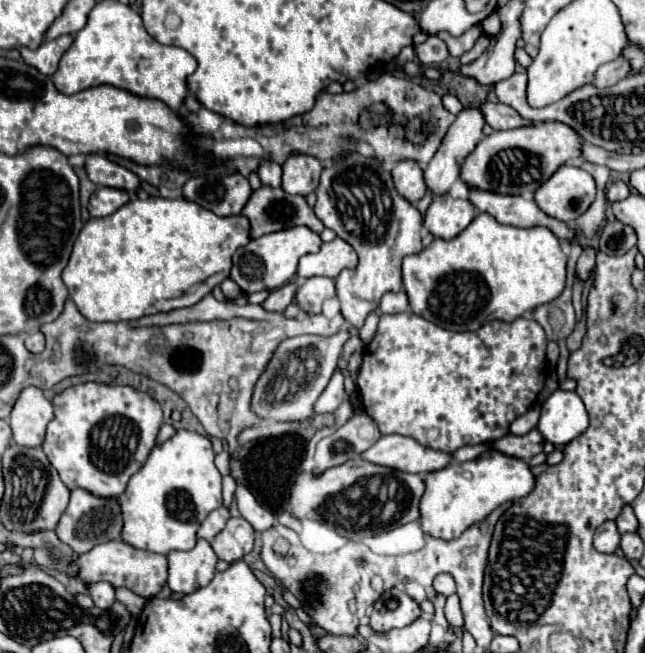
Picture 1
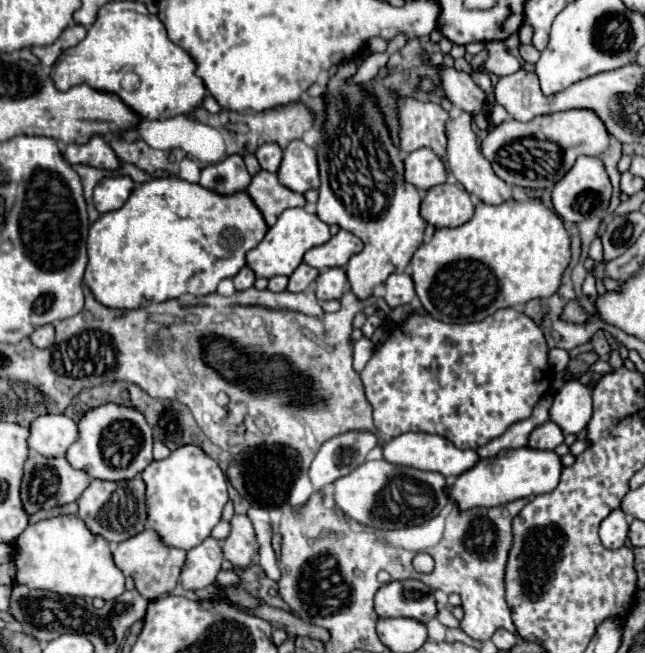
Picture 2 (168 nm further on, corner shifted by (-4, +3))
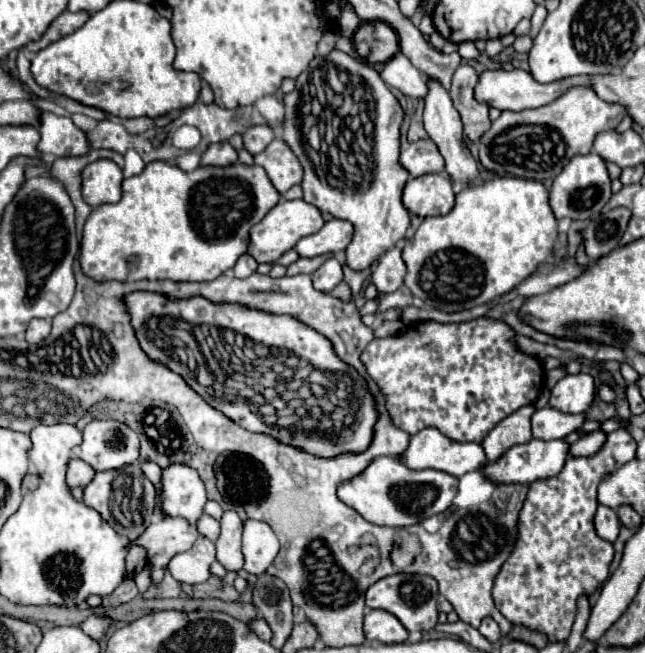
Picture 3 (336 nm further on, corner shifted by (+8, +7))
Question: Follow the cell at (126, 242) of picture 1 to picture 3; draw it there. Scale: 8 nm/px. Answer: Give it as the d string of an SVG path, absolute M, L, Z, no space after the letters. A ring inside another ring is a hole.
M162 160L150 162L146 164L146 168L142 170L142 174L136 174L132 178L126 178L122 182L122 200L116 204L102 204L98 208L92 210L92 214L88 216L84 230L82 230L82 242L80 242L80 268L86 276L90 276L96 282L136 282L136 280L174 280L174 282L208 282L214 280L218 276L222 276L228 268L232 268L236 264L236 260L246 252L248 246L248 230L258 224L272 206L276 206L280 200L280 194L274 190L272 182L268 180L266 172L260 166L242 166L242 164L234 164L228 168L204 168L198 166L192 172L182 172L176 166L170 166Z

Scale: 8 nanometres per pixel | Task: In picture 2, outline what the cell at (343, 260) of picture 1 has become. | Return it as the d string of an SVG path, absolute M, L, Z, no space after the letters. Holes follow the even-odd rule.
M340 230L336 236L332 236L326 244L320 244L316 248L310 248L304 254L304 262L322 270L332 266L346 266L348 260L362 250L362 240L354 236L348 230Z

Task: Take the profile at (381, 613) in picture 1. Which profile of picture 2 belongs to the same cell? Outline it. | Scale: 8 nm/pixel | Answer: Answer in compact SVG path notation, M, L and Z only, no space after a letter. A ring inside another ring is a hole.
M420 580L390 582L376 592L374 608L380 618L414 618L422 624L436 616L434 592Z

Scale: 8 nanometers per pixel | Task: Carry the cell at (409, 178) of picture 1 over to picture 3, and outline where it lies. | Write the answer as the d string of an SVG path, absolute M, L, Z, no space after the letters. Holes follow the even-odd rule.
M432 140L412 142L406 150L400 152L400 164L412 178L424 174L438 174L444 170L444 160Z

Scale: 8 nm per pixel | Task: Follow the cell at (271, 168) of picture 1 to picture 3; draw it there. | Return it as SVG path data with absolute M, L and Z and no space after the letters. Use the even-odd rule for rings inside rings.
M252 126L244 132L244 148L256 156L274 140L274 130L270 126Z

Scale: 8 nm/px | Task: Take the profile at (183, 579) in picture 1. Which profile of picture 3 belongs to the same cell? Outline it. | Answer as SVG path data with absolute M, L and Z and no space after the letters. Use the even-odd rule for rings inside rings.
M198 536L190 550L176 554L170 560L168 570L182 584L200 584L208 580L210 564L214 562L214 558L214 544L208 538Z

